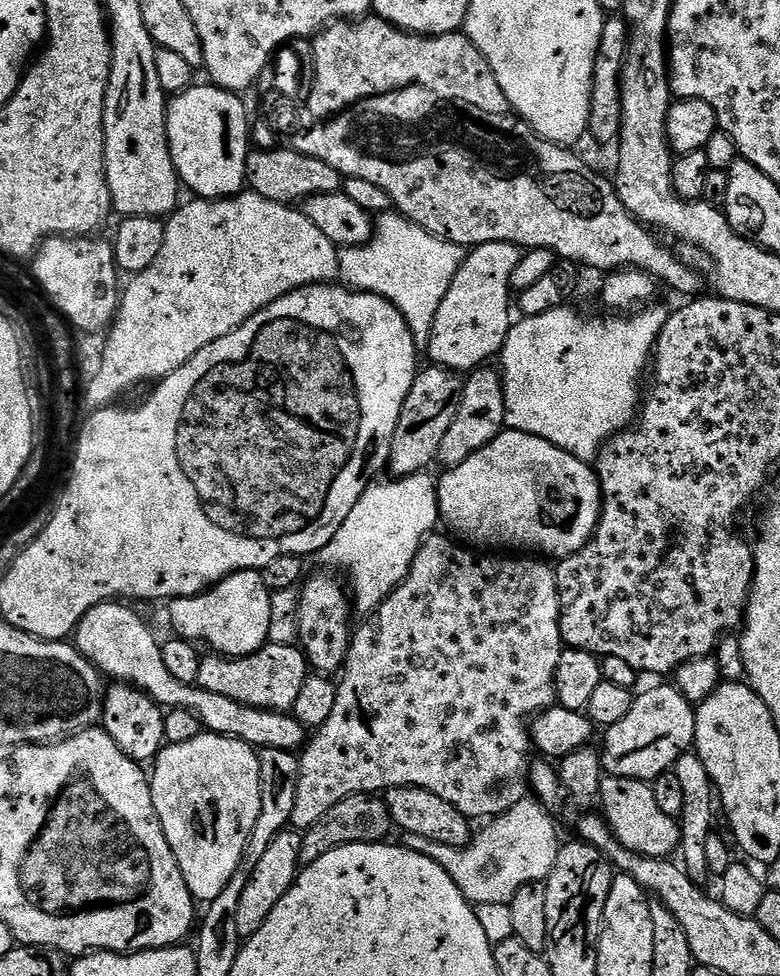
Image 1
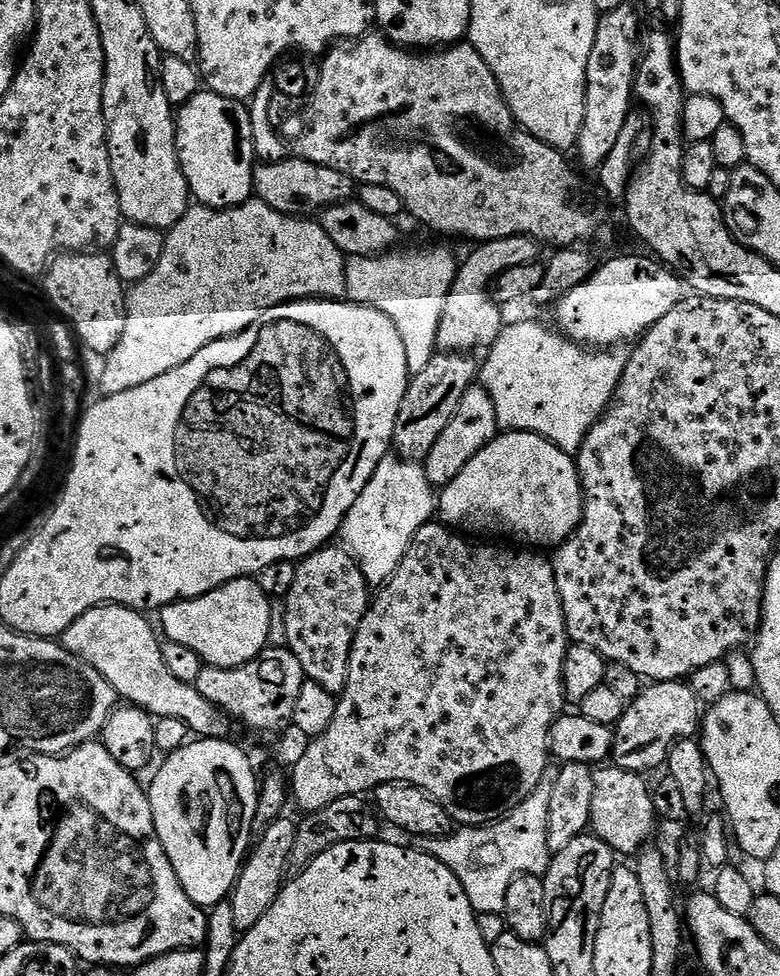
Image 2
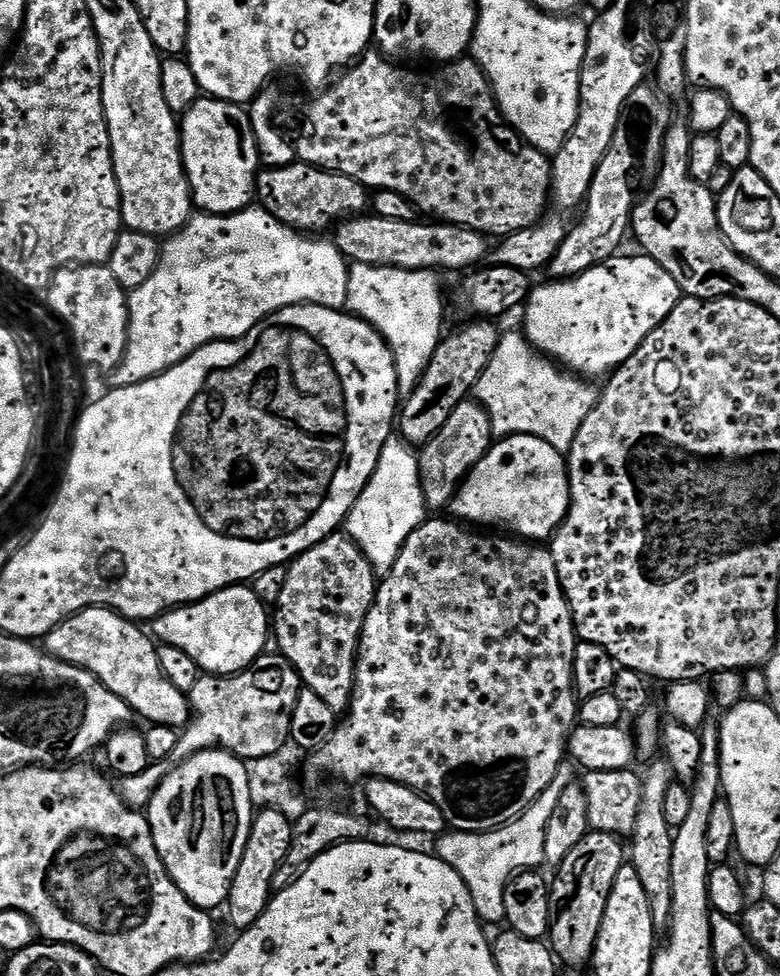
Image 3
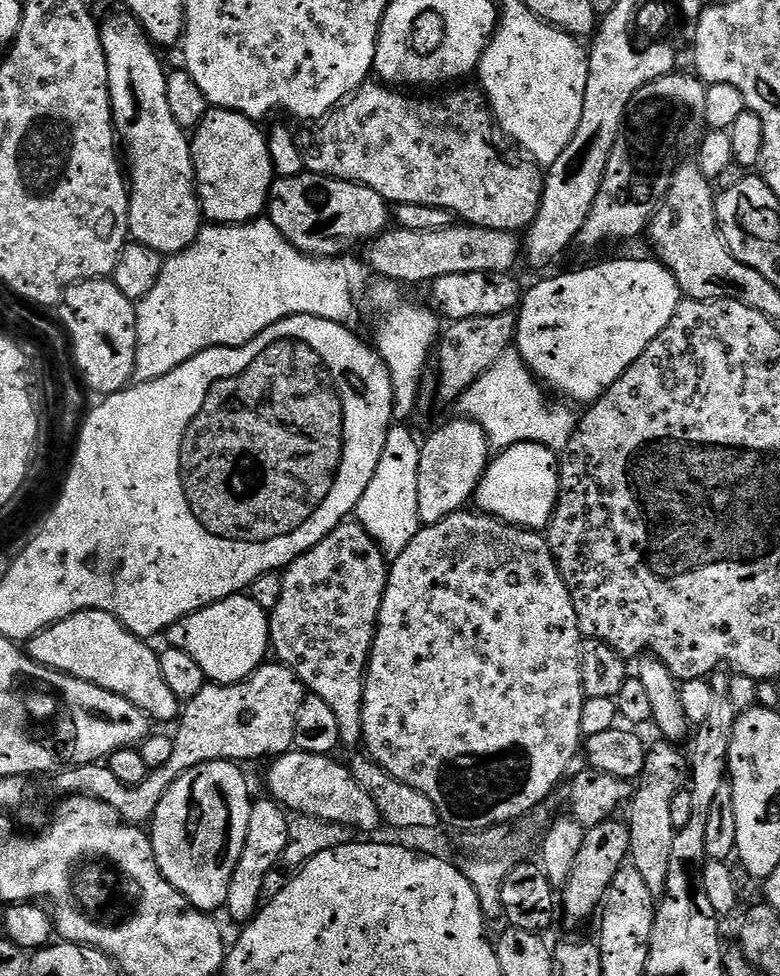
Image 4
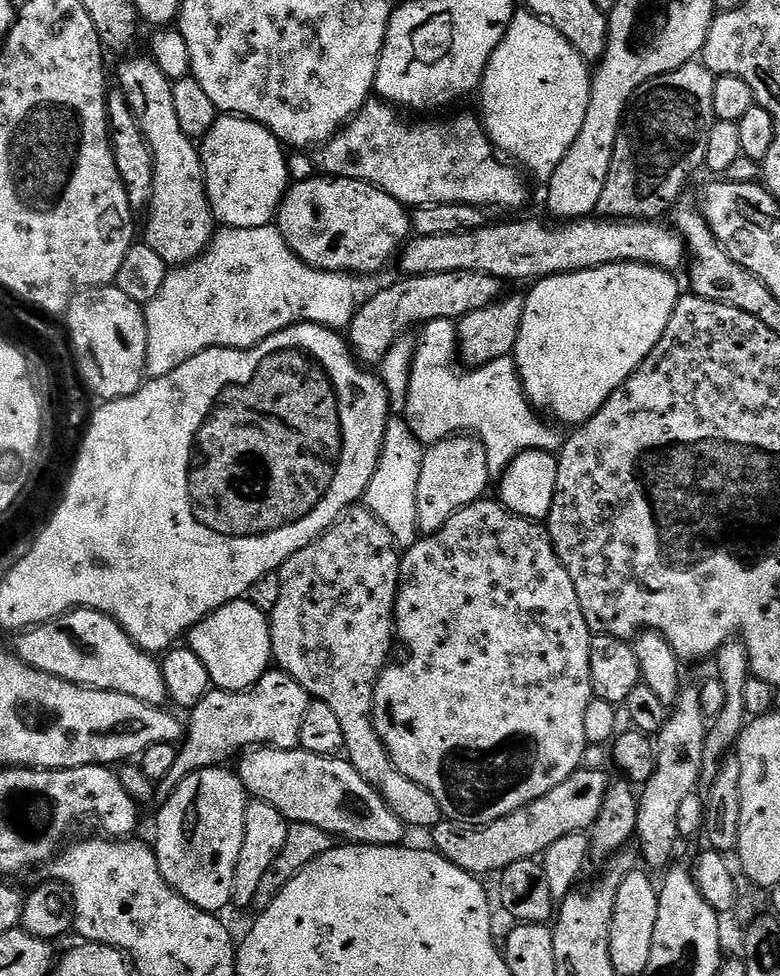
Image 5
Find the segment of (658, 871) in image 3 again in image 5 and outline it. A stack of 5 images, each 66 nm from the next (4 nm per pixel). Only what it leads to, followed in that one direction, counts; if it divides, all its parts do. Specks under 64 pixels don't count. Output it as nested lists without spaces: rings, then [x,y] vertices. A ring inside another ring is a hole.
[[[681,691],[674,701],[670,715],[654,736],[656,761],[650,774],[638,792],[636,802],[635,843],[640,843],[638,856],[648,864],[669,863],[668,855],[678,843],[676,822],[682,798],[695,793],[698,776],[702,774],[704,763],[704,737],[706,719],[700,709],[700,696],[697,691]]]

